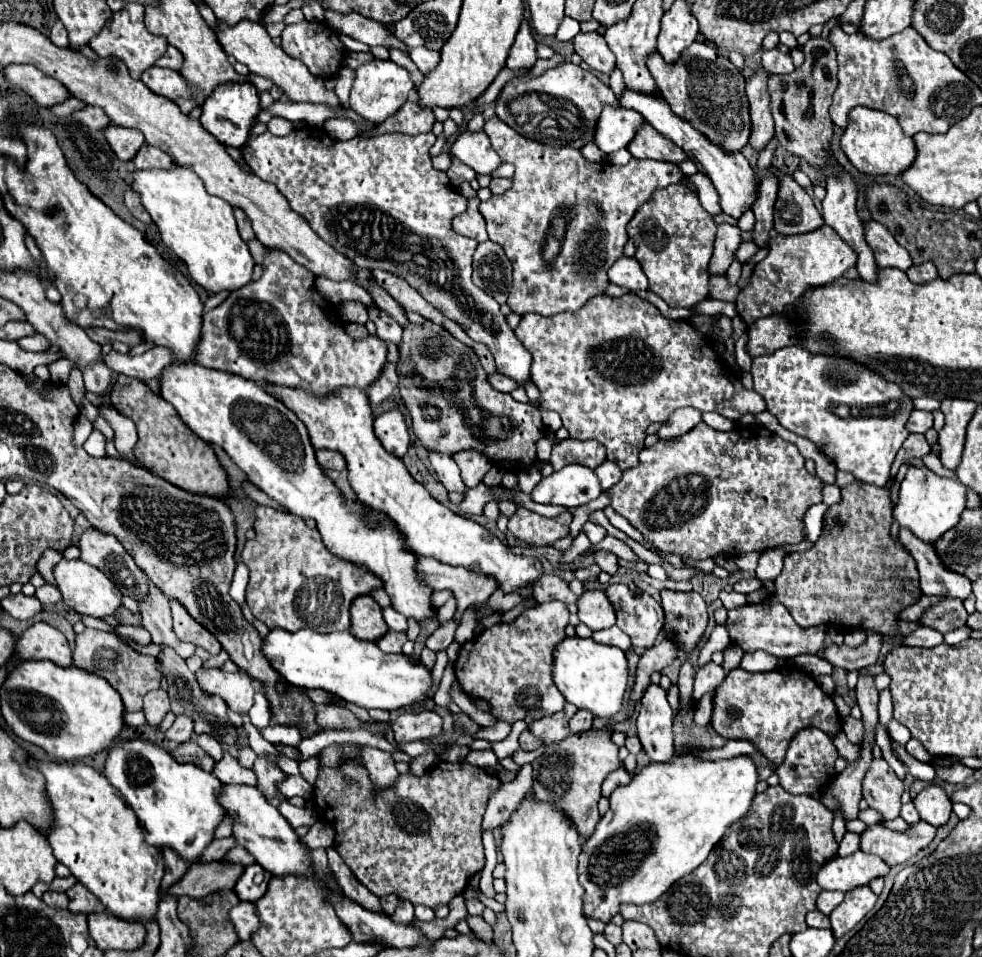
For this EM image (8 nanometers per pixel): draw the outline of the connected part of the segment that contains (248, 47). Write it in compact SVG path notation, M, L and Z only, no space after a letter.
M219 21L219 29L217 29L217 39L221 43L221 47L225 49L227 55L233 55L239 63L247 65L249 71L253 75L261 75L261 77L267 77L271 79L277 87L281 87L285 91L285 95L291 99L291 101L305 101L305 103L323 103L323 105L329 105L329 109L333 111L339 111L343 109L341 101L337 99L335 91L327 89L323 85L323 79L321 77L313 77L305 65L297 59L291 59L289 55L283 53L281 47L277 47L267 29L261 25L261 23L253 23L253 21L241 21L237 23L235 27L229 27L225 23Z

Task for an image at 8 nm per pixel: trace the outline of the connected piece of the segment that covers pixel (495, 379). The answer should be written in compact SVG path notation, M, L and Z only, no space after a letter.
M491 373L491 375L487 375L487 381L489 381L491 387L495 387L497 391L509 393L509 391L515 389L515 381L511 381L509 377L505 377L505 375L501 375L501 373Z

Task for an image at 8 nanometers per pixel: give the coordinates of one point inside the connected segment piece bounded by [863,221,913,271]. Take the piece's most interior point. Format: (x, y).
(888, 253)

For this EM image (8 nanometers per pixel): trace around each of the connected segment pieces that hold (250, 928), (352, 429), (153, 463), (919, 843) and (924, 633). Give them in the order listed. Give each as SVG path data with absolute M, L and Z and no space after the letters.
M239 903L231 909L231 921L237 929L237 935L239 935L239 941L245 941L245 939L251 939L253 933L257 933L257 909L255 909L255 903Z
M345 387L329 393L327 397L317 397L299 389L265 389L289 405L289 409L295 411L297 417L307 425L315 449L333 449L345 457L349 483L357 493L357 499L397 521L399 529L407 537L407 545L417 555L435 557L437 561L453 567L473 569L473 573L483 571L485 575L491 575L497 581L497 587L505 593L535 587L537 579L543 575L543 565L539 559L511 553L511 549L487 527L441 505L421 483L411 477L399 457L393 457L383 449L373 433L373 413L365 391Z
M119 373L117 383L111 389L111 403L133 423L137 425L139 441L135 447L137 461L143 463L143 467L153 469L159 477L171 481L173 485L187 489L191 493L205 493L205 495L223 495L229 491L227 475L223 467L219 465L213 447L199 439L177 415L173 405L165 403L161 397L157 397L143 381L137 381L133 377L125 377Z
M919 821L911 827L913 829L909 829L907 833L897 833L883 827L881 823L871 825L861 833L861 851L881 857L891 867L905 863L917 851L927 847L937 831L927 821Z
M921 627L909 635L903 637L905 645L917 645L917 647L937 647L943 643L943 635L937 633L937 629Z

